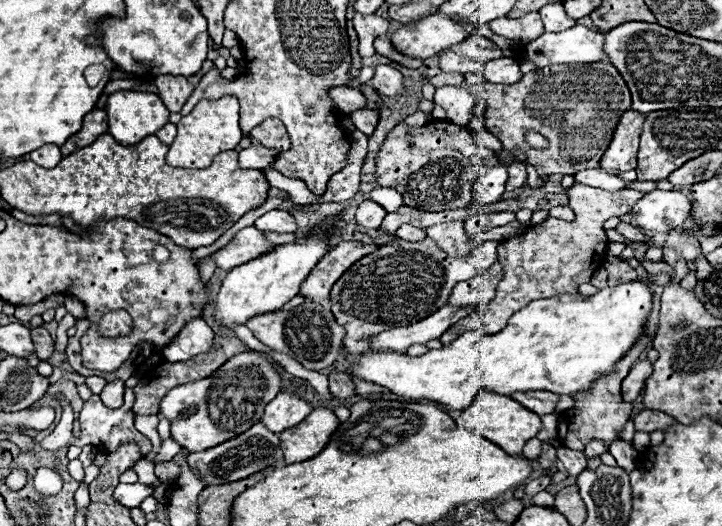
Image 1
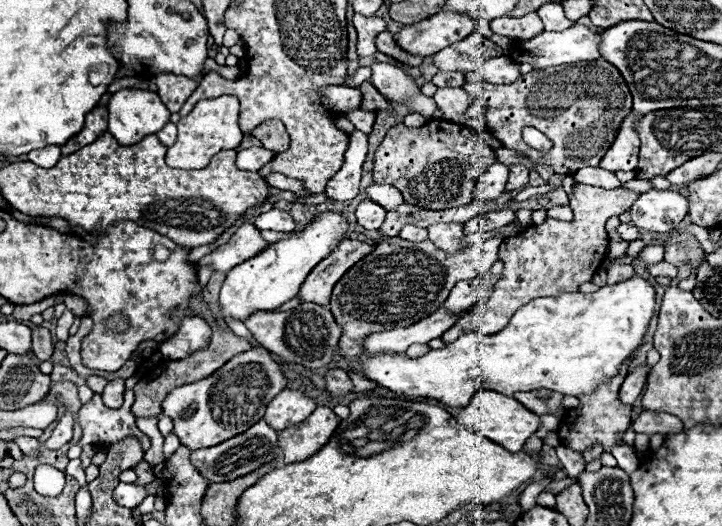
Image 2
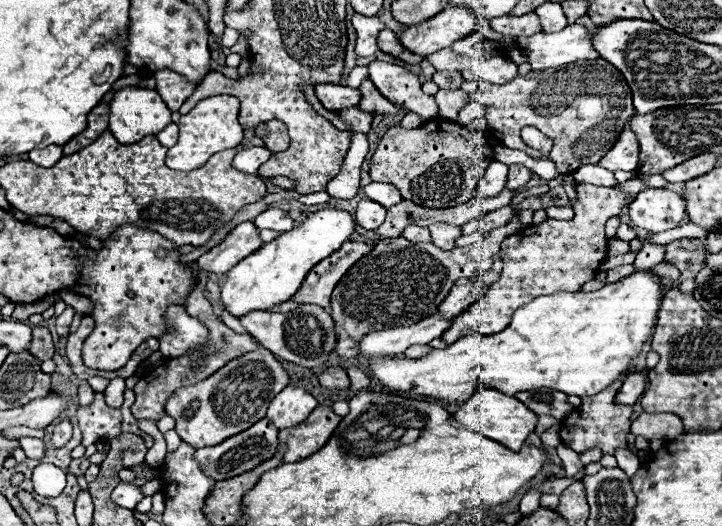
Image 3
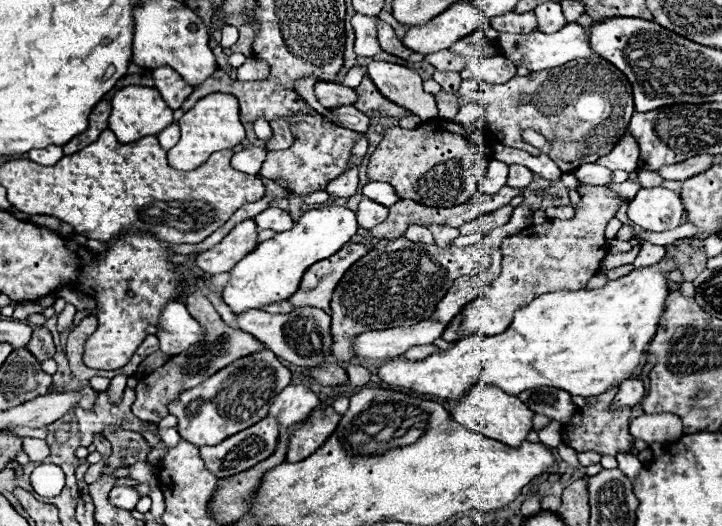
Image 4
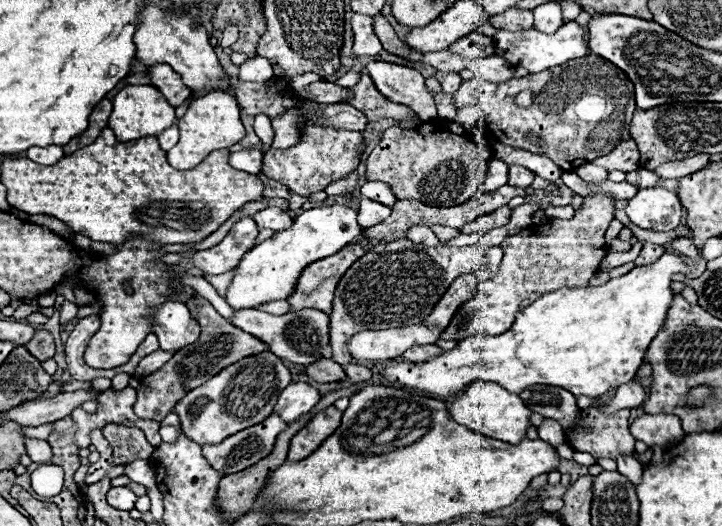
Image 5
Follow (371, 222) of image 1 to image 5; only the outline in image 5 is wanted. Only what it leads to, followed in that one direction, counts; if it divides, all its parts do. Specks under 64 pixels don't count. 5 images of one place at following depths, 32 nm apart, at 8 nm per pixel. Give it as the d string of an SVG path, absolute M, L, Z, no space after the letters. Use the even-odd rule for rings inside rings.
M362 198L360 200L360 208L358 208L358 224L362 228L370 228L370 226L376 226L380 224L382 220L386 220L390 216L390 208L380 204L380 202L374 202L370 198Z

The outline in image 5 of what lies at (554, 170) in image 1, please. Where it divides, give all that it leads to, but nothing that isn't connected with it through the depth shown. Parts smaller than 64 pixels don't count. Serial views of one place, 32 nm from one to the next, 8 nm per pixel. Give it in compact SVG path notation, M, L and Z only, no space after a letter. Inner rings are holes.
M596 54L524 78L510 78L502 84L478 80L476 76L462 82L460 90L454 94L456 110L462 110L468 104L480 106L484 120L496 124L510 140L514 140L516 148L534 154L544 154L544 146L552 148L552 160L562 170L592 162L594 158L612 152L622 140L630 140L630 124L636 110L634 84L622 70ZM522 90L532 90L534 94L534 104L530 108L518 108L514 104L514 96ZM528 132L542 138L542 146L532 144L526 138Z

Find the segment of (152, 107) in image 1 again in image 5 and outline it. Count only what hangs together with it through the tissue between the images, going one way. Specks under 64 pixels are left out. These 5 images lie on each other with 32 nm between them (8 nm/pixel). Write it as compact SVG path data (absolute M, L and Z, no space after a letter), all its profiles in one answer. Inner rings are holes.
M126 86L114 96L114 110L108 120L108 128L114 130L120 142L140 140L146 136L158 136L162 130L176 124L176 108L152 86Z

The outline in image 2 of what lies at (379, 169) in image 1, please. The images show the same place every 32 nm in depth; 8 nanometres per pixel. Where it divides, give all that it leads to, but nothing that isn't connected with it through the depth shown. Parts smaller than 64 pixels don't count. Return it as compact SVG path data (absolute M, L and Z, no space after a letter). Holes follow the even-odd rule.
M436 118L420 128L406 128L398 124L392 130L388 130L374 154L372 178L376 184L396 186L402 192L404 200L410 204L418 204L418 208L446 210L464 206L472 200L474 184L478 182L480 174L478 164L474 166L474 160L458 152L458 144L470 144L468 130L450 122L448 124L432 124L432 122L446 120Z

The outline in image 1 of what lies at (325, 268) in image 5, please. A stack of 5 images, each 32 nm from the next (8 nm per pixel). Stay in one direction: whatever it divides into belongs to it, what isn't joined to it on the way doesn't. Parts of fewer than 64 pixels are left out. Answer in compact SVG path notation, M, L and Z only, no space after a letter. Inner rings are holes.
M356 240L340 242L334 250L330 250L306 276L300 286L300 294L312 302L324 302L330 298L330 288L334 282L346 272L352 264L356 264L362 256L374 252L376 244L362 244Z

